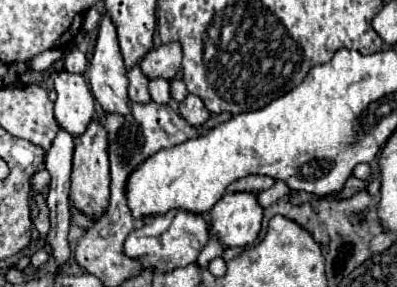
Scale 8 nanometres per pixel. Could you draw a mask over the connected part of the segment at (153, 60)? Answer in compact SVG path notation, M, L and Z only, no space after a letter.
M177 43L161 45L157 49L151 49L143 61L139 63L141 71L145 71L147 79L167 79L171 81L177 71L181 69L181 47Z

